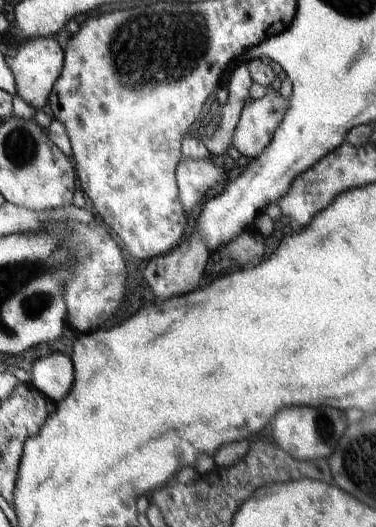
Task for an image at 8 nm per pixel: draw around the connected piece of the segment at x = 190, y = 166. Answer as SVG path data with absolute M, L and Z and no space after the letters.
M182 159L175 168L175 179L179 188L179 199L185 214L192 212L196 204L202 204L208 190L226 179L226 171L218 168L211 159Z

